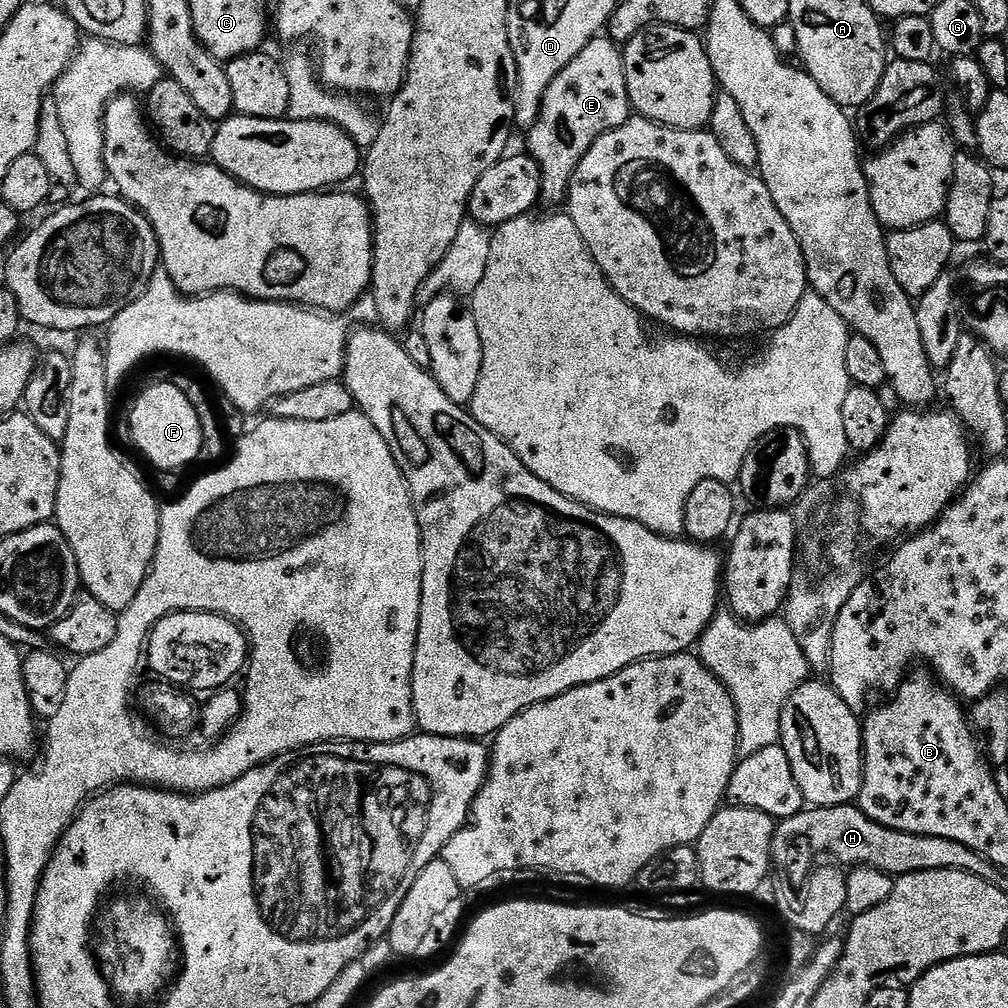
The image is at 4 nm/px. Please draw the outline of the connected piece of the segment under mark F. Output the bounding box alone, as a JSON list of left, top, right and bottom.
[128,382,202,472]

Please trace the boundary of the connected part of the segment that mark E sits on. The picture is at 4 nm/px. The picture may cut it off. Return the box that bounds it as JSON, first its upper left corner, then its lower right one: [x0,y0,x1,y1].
[527,38,633,204]

